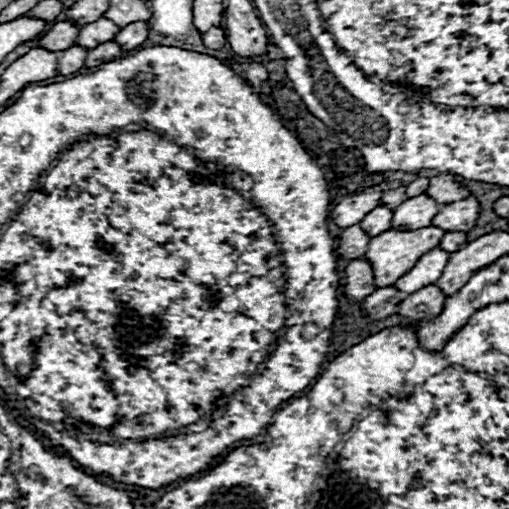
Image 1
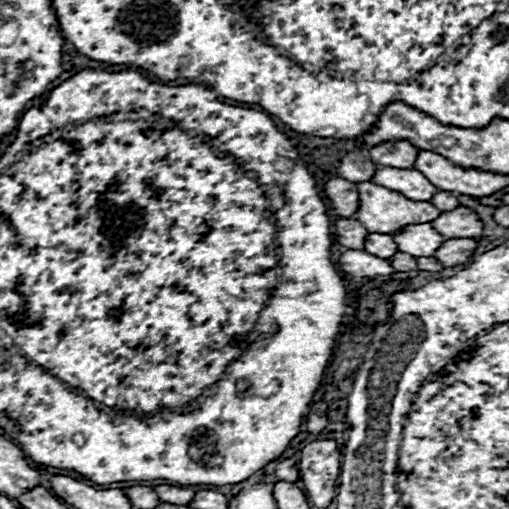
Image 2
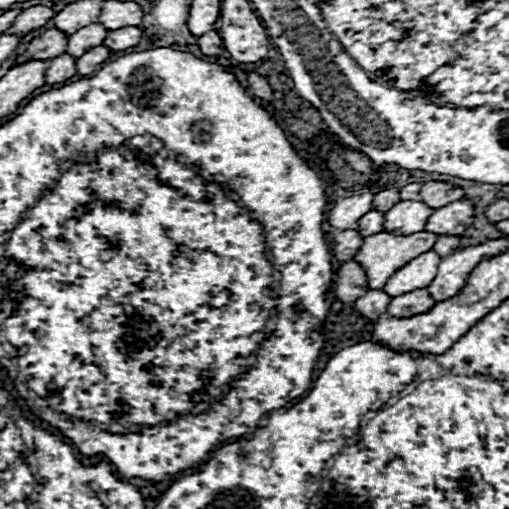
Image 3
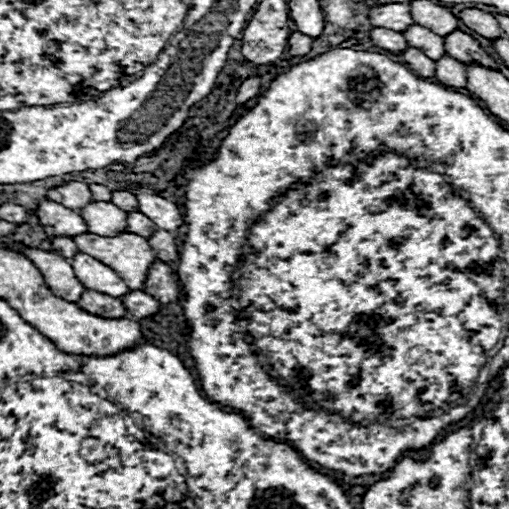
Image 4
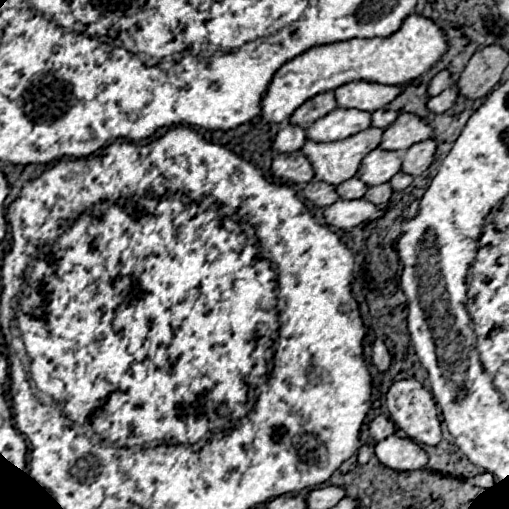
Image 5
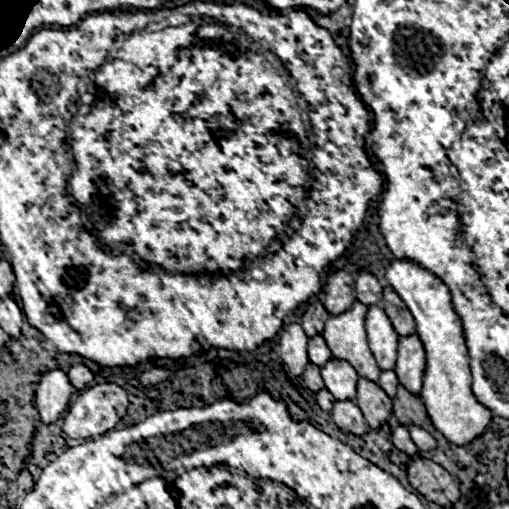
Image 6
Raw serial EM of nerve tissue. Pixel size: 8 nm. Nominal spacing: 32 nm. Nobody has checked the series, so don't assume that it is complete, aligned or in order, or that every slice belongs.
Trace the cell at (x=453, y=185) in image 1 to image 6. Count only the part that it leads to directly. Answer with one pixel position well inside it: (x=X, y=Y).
(x=347, y=415)

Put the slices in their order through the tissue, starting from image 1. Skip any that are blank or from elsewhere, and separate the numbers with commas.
1, 2, 3, 4, 5, 6

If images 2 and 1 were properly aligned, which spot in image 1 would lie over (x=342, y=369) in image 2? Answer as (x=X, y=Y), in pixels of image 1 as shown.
(x=298, y=118)

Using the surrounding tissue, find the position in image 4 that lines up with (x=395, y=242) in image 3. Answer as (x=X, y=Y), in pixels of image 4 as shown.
(x=113, y=242)

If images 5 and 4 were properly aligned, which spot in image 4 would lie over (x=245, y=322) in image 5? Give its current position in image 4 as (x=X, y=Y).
(x=312, y=217)

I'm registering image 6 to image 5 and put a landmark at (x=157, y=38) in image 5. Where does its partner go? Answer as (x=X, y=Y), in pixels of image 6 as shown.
(x=473, y=160)

